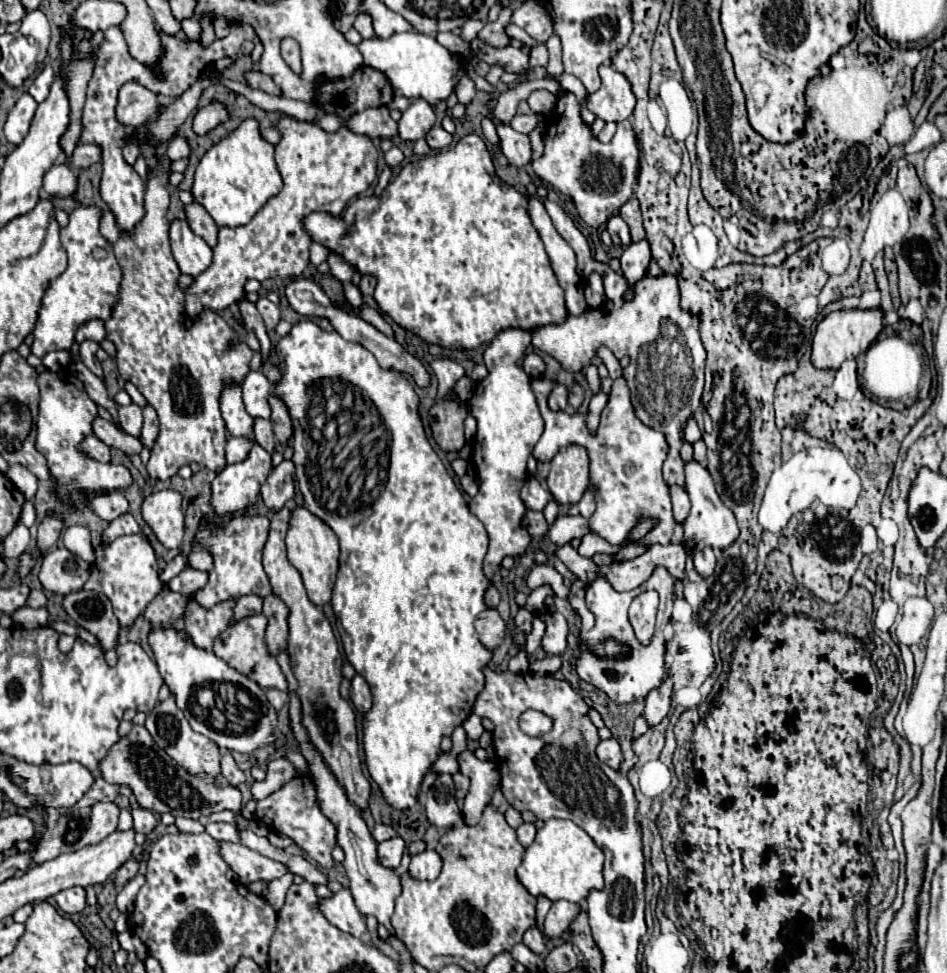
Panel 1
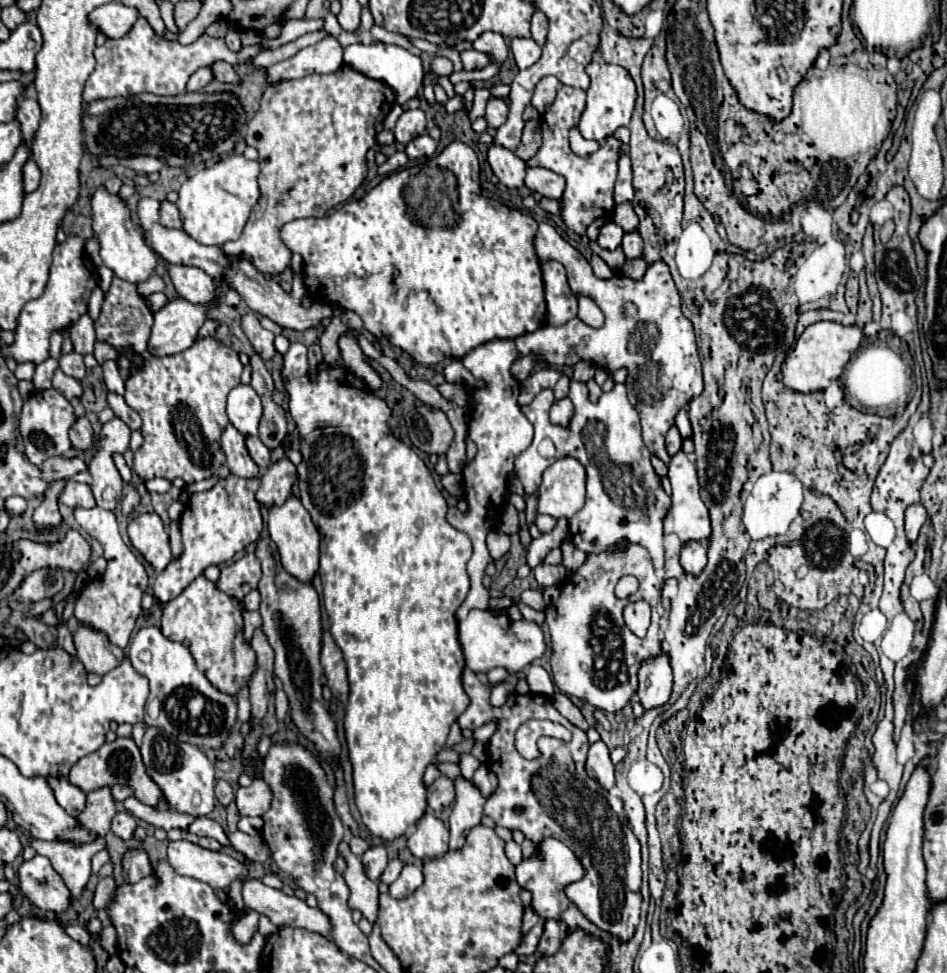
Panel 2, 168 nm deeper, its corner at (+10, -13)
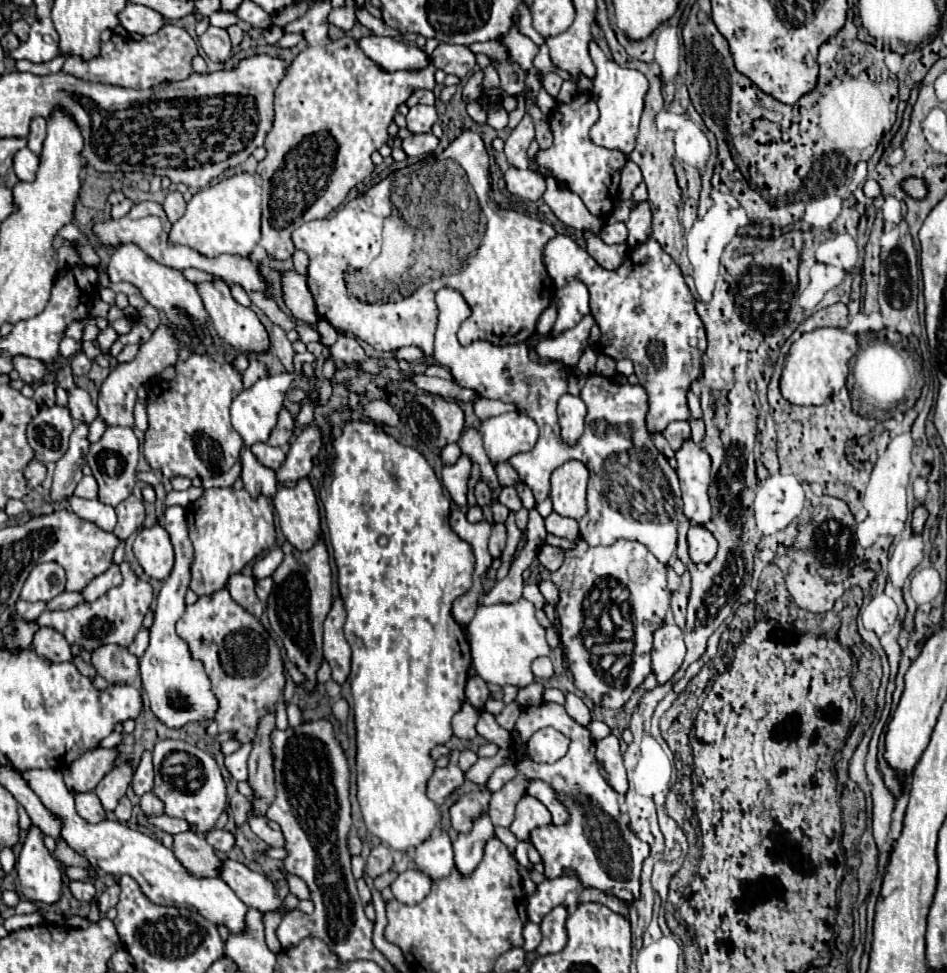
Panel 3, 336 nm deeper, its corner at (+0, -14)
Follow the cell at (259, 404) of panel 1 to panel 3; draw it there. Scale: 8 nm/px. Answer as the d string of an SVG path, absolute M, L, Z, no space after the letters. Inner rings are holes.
M284 372L284 374L276 374L276 376L266 376L262 380L258 380L254 386L242 390L232 406L230 406L230 414L232 414L232 426L236 428L236 432L242 436L244 444L246 446L252 446L256 442L266 442L272 428L276 426L276 418L278 418L278 412L282 408L282 402L284 402L284 396L290 388L290 382L294 380L294 376L290 372Z

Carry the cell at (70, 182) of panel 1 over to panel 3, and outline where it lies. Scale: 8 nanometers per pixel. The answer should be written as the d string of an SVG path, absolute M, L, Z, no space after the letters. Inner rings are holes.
M22 148L14 156L14 172L22 182L34 182L36 172L38 172L38 164L40 164L40 158L34 152L30 152L28 148Z

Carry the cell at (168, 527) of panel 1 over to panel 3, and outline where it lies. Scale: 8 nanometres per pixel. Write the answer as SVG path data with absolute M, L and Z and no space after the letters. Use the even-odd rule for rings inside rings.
M160 524L142 528L134 540L134 554L150 578L164 580L174 568L174 550L170 536Z

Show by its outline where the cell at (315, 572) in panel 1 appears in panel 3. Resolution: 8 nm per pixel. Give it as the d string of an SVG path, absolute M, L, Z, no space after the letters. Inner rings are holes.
M308 478L294 488L280 486L274 496L274 508L282 534L296 550L306 552L320 540L320 508Z

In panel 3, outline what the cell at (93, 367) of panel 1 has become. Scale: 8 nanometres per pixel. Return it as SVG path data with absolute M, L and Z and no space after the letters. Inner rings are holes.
M80 352L80 354L76 354L76 356L70 360L70 368L72 368L74 376L88 374L88 372L90 372L90 368L92 368L92 360L90 360L84 352Z

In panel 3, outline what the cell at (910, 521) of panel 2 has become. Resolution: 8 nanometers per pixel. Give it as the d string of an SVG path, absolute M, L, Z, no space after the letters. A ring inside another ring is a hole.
M918 506L912 514L912 530L916 534L920 534L924 530L924 524L926 524L926 518L928 518L928 510L924 506Z

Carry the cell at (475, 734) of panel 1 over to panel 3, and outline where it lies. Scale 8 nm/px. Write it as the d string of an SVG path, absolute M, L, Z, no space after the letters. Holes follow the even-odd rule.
M482 712L480 718L478 718L478 732L488 740L488 742L494 742L496 746L500 748L506 748L510 746L510 732L504 730L496 718L490 714L490 712Z

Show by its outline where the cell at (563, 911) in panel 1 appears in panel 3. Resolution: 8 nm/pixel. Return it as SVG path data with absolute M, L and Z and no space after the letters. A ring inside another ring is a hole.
M528 922L526 928L524 928L524 946L522 946L522 948L524 948L526 952L534 952L540 942L542 942L540 926L534 924L534 922Z

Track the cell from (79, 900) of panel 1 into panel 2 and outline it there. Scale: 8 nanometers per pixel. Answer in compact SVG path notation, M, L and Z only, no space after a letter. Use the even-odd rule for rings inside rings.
M34 855L30 861L22 861L18 879L20 891L34 907L60 915L70 905L70 891L50 865L48 857Z

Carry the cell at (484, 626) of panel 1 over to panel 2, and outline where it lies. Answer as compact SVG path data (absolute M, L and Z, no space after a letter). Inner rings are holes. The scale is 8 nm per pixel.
M512 605L502 613L494 613L490 609L472 609L468 617L458 623L458 629L466 667L470 667L474 673L488 673L494 667L504 667L508 673L520 673L534 659L542 657L546 649L542 629L536 623L526 621L520 615L518 605Z

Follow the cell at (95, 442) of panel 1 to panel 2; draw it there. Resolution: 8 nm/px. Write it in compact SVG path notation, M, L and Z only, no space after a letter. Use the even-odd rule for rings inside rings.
M50 457L38 467L44 481L52 481L56 477L72 477L78 471L86 471L86 461L76 457L76 461L64 461L64 457Z

